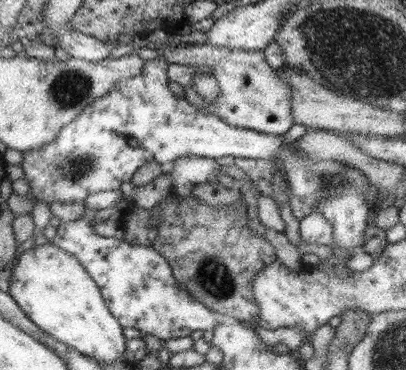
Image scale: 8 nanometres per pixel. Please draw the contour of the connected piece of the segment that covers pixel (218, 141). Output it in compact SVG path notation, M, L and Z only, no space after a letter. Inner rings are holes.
M162 57L145 60L142 72L135 77L129 77L118 81L107 95L93 100L91 105L83 108L83 111L56 135L53 141L25 152L20 163L24 178L27 179L31 190L30 198L40 203L53 203L64 201L65 203L85 203L91 193L97 191L113 191L120 189L121 184L130 181L133 174L147 161L156 161L162 166L168 166L176 159L187 156L206 157L219 159L223 156L233 155L236 158L273 160L283 170L287 177L288 185L296 196L302 197L315 211L318 203L329 193L329 189L345 186L357 186L362 191L369 207L378 203L381 193L368 183L365 174L360 169L349 167L333 160L311 159L297 154L295 143L285 145L283 135L271 135L259 133L252 129L240 128L229 125L224 119L213 114L206 114L198 110L186 98L175 97L168 88L166 68L169 63Z

